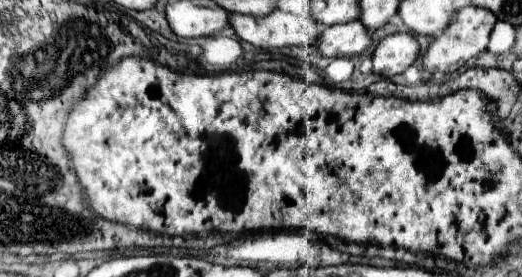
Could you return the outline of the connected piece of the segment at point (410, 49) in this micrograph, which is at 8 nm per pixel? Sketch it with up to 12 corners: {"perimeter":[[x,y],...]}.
{"perimeter":[[413,34],[385,36],[373,74],[393,78],[419,56]]}

